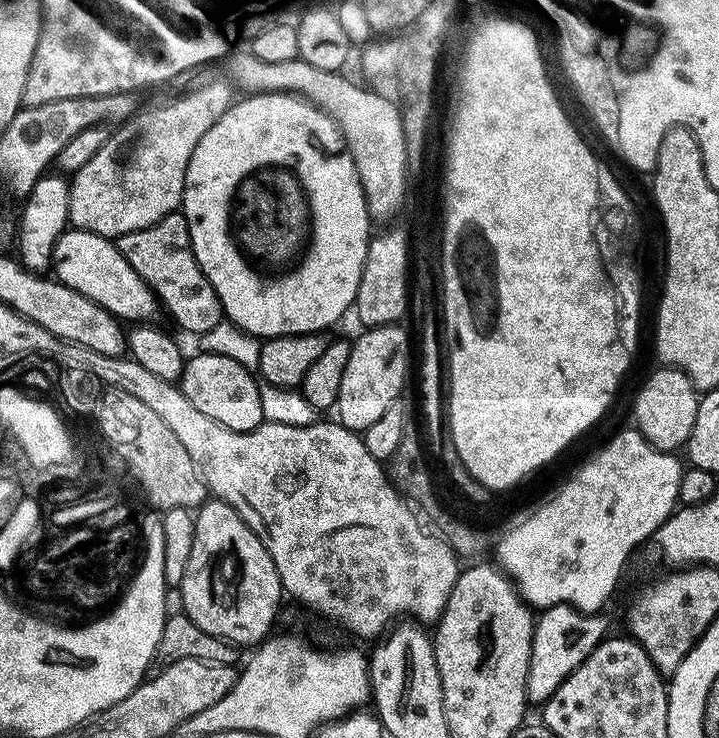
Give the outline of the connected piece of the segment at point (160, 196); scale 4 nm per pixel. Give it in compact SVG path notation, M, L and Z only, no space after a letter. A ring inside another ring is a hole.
M227 79L224 80L208 80L205 84L200 84L197 88L192 88L189 92L184 92L181 96L176 96L173 100L164 100L161 104L152 104L149 108L141 107L136 115L119 129L120 132L113 138L109 144L104 144L92 157L88 160L88 165L77 174L71 177L72 186L72 213L70 224L73 229L81 232L89 232L90 234L98 234L106 237L107 240L116 242L120 237L126 234L134 234L138 230L146 230L150 226L154 226L158 222L162 222L162 218L166 218L172 212L181 211L184 203L184 191L186 190L186 174L190 170L190 158L194 158L194 150L198 150L198 142L202 142L202 138L206 138L206 134L210 134L210 130L214 130L214 126L218 126L218 122L229 112L234 103L234 88Z

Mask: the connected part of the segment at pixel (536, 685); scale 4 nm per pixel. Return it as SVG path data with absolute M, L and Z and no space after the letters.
M568 605L552 607L539 615L535 638L532 641L532 666L529 672L531 703L547 703L568 677L588 660L593 650L604 642L609 635L608 624L604 618L600 614L579 612Z

